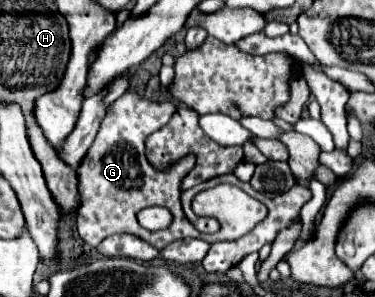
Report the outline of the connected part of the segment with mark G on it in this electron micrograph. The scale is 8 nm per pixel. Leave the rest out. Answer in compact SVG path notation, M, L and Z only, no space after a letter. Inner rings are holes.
M126 91L120 99L116 99L108 107L106 117L100 123L100 131L92 147L84 155L80 167L76 169L78 181L80 181L78 233L88 245L98 247L98 243L104 237L114 235L114 233L138 235L146 239L148 243L152 243L156 249L166 247L174 239L184 239L184 237L202 237L204 241L214 243L222 239L238 239L266 217L266 207L238 187L238 209L228 209L226 233L206 235L194 229L194 225L186 219L182 205L180 205L180 181L194 167L194 161L196 161L194 155L186 155L180 161L176 161L172 167L158 171L146 159L146 149L144 149L148 135L162 129L174 111L176 111L174 103L152 103L134 91ZM150 205L166 207L172 213L174 219L170 227L162 231L146 231L140 227L136 213Z

